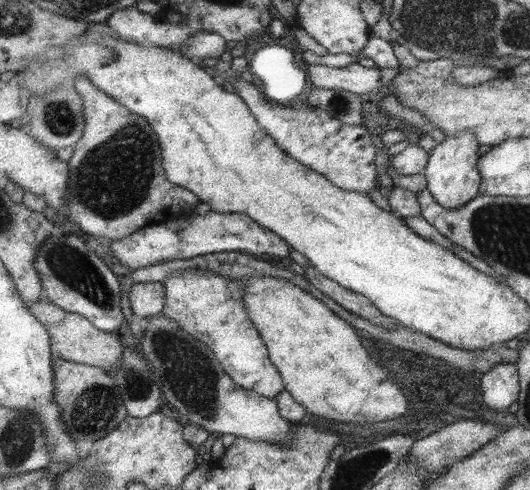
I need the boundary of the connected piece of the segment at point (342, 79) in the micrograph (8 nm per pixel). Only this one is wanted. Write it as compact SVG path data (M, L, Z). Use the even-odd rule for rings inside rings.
M357 62L344 67L310 65L307 68L310 85L320 89L338 89L358 94L371 100L371 95L386 93L385 85L380 83L378 67L366 68Z

